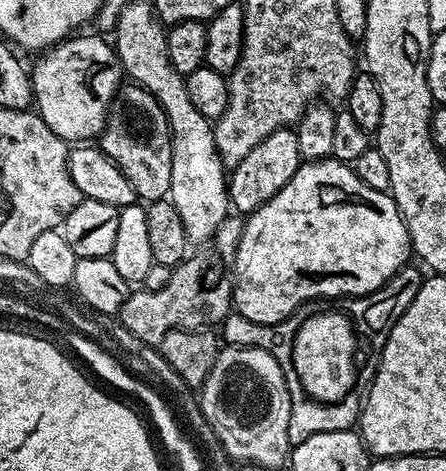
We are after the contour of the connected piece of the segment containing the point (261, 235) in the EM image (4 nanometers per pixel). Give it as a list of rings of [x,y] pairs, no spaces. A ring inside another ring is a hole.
[[[325,157],[322,161],[305,161],[291,175],[291,179],[283,187],[283,191],[276,193],[263,207],[244,218],[245,227],[241,232],[239,247],[233,254],[231,276],[233,278],[233,304],[236,316],[251,322],[258,327],[276,327],[289,320],[303,305],[316,302],[316,297],[333,297],[332,299],[348,299],[350,297],[365,297],[377,289],[383,288],[395,274],[406,268],[408,257],[411,257],[409,232],[403,223],[403,215],[394,203],[392,196],[383,191],[375,191],[375,187],[367,187],[363,179],[353,169],[352,164],[338,161],[336,157]]]

